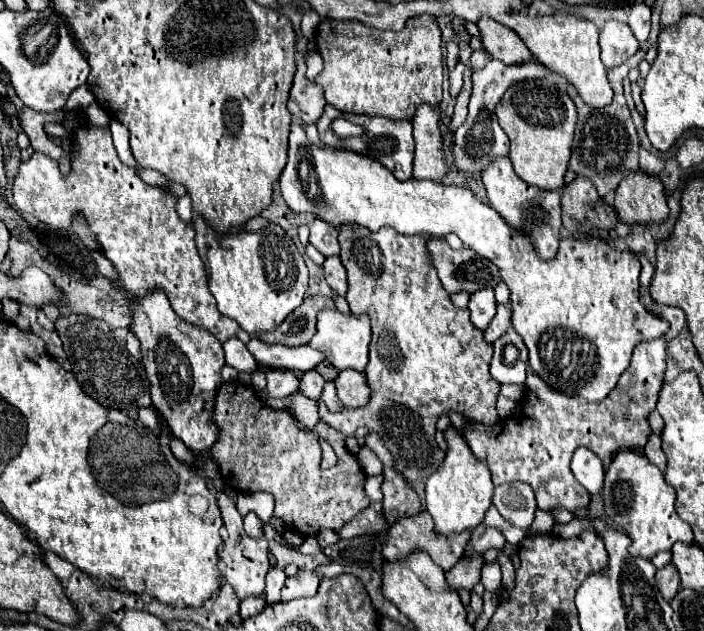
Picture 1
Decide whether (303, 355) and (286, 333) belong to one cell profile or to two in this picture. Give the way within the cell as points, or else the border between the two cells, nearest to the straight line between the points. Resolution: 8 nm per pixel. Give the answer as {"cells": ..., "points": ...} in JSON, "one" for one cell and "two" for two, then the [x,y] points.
{"cells":"two","points":[[257,334],[261,340],[264,340],[269,344],[282,344],[283,346],[290,346],[291,348],[309,345]]}

